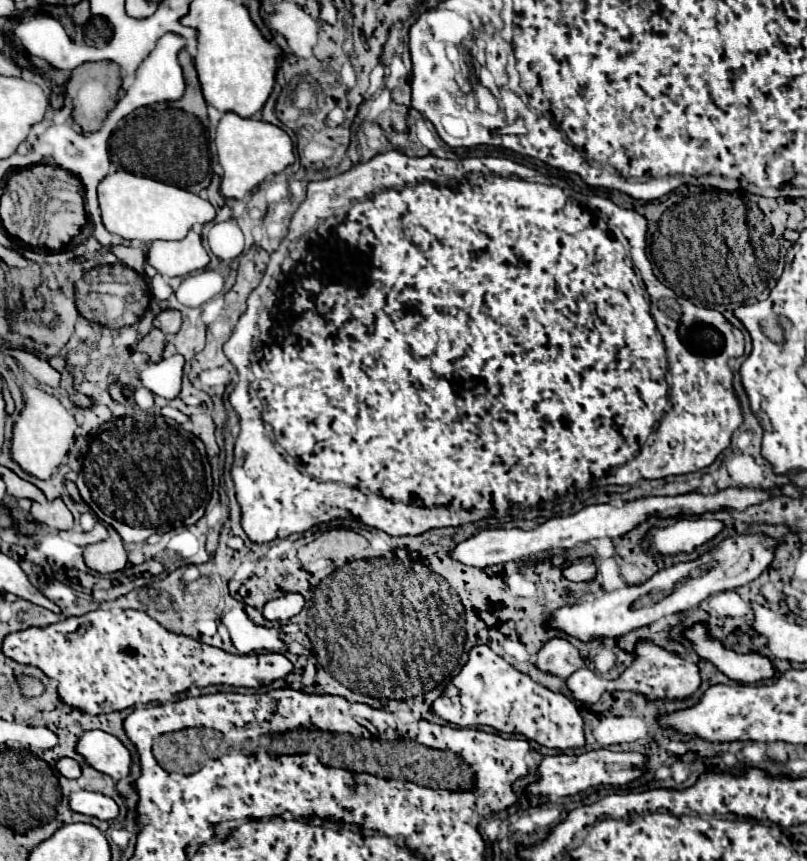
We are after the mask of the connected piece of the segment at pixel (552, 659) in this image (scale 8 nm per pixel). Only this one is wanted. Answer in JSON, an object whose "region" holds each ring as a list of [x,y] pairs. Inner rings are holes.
{"region":[[[552,637],[540,651],[538,651],[538,669],[558,675],[558,677],[570,677],[574,671],[584,667],[584,659],[580,657],[578,649],[562,637]]]}

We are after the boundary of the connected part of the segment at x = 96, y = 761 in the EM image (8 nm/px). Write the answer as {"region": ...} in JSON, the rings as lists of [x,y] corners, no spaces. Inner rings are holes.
{"region":[[[100,729],[86,731],[78,745],[76,751],[100,773],[110,775],[114,781],[120,781],[130,775],[130,765],[132,765],[132,755],[124,747],[124,743]]]}

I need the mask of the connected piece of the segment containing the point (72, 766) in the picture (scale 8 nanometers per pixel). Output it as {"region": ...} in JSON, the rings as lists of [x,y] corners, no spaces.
{"region":[[[62,757],[58,763],[56,763],[56,769],[60,775],[68,777],[68,779],[78,779],[82,775],[82,769],[78,765],[78,761],[74,759],[68,759],[68,757]]]}

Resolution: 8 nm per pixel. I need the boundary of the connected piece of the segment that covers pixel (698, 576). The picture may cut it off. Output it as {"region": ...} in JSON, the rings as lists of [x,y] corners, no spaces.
{"region":[[[746,533],[722,539],[716,547],[706,551],[694,561],[676,563],[672,567],[660,569],[648,581],[640,585],[622,587],[616,591],[608,591],[598,597],[584,599],[582,603],[572,603],[560,607],[550,617],[550,627],[564,631],[568,635],[578,637],[580,641],[590,641],[592,637],[620,637],[630,633],[632,629],[650,625],[666,615],[688,611],[700,605],[714,593],[738,589],[750,581],[754,581],[774,559],[774,551],[780,541],[760,533]]]}

